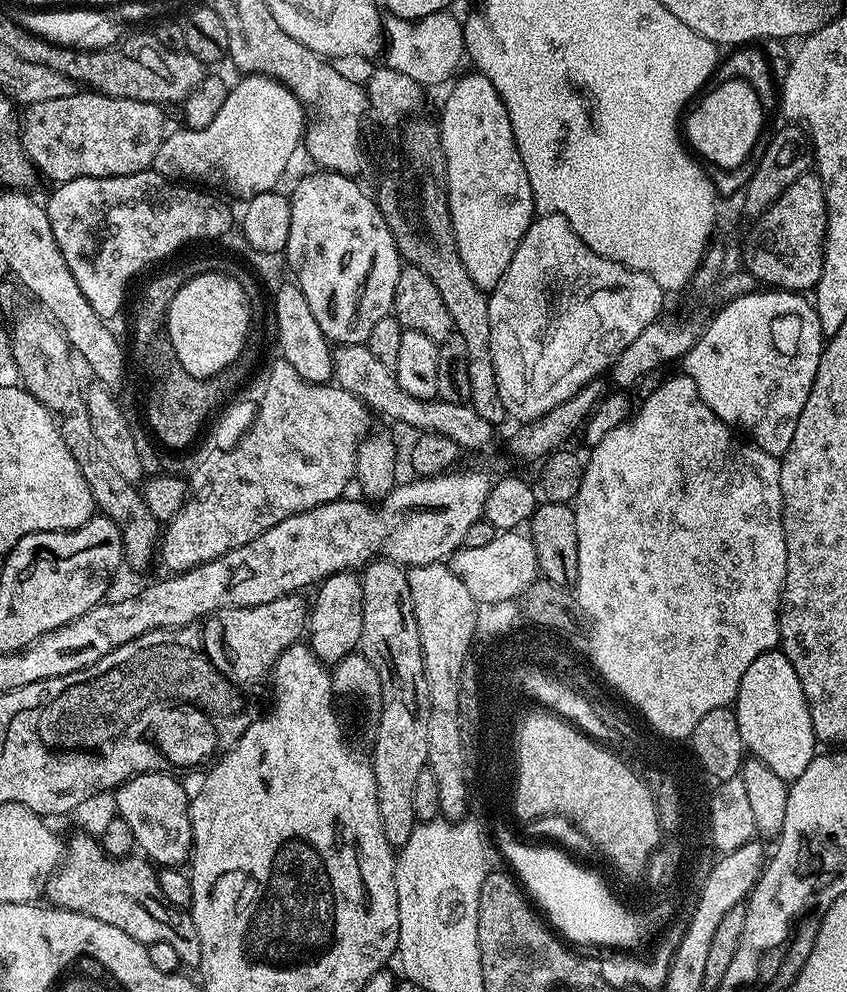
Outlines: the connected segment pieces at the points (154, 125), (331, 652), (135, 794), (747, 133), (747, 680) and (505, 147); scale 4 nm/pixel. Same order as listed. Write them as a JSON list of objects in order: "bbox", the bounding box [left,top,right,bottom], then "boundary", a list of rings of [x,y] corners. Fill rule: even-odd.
[{"bbox":[20,90,166,186],"boundary":[[[78,90],[70,98],[29,104],[23,109],[20,145],[41,177],[59,186],[74,178],[110,178],[149,171],[166,135],[163,107],[150,102]]]},{"bbox":[306,571,362,666],"boundary":[[[355,571],[336,572],[320,581],[315,592],[316,601],[310,604],[310,611],[306,616],[306,643],[324,665],[334,666],[343,656],[357,651],[360,643],[362,634],[360,577]]]},{"bbox":[115,772,192,866],"boundary":[[[137,772],[115,789],[115,811],[124,819],[126,826],[134,830],[136,848],[153,865],[180,866],[192,855],[192,823],[188,813],[190,792],[164,772]]]},{"bbox":[686,80,766,168],"boundary":[[[721,80],[715,86],[717,88],[709,87],[699,97],[700,105],[692,113],[691,111],[687,113],[686,140],[690,148],[692,143],[691,151],[697,157],[705,156],[710,163],[717,164],[720,168],[736,168],[751,154],[752,147],[755,146],[756,139],[764,128],[766,109],[760,105],[758,96],[746,82]]]},{"bbox":[734,652,818,781],"boundary":[[[763,652],[750,662],[738,686],[734,711],[745,749],[755,759],[766,762],[778,778],[795,781],[818,755],[818,741],[802,682],[798,682],[798,674],[794,674],[794,666],[790,666],[783,652]]]},{"bbox":[438,70,536,290],"boundary":[[[475,70],[469,73],[449,90],[444,109],[440,112],[438,127],[446,162],[448,213],[452,219],[454,242],[458,246],[462,266],[466,266],[466,274],[474,278],[478,287],[491,290],[502,274],[506,274],[506,266],[510,266],[510,258],[514,258],[518,242],[533,222],[536,207],[530,190],[530,178],[526,178],[526,166],[522,166],[522,154],[518,154],[518,146],[514,142],[510,114],[490,78],[481,76]]]}]

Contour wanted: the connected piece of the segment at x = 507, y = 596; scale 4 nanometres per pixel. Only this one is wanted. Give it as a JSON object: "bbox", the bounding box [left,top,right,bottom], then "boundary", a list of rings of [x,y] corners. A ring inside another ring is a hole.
{"bbox":[450,530,540,606],"boundary":[[[520,530],[501,531],[494,538],[494,542],[489,542],[487,546],[458,549],[450,557],[450,567],[480,606],[495,606],[515,601],[537,581],[540,571],[532,537]]]}

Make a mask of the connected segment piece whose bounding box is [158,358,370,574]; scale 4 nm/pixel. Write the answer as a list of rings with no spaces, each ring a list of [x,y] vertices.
[[[276,358],[276,368],[272,368],[272,380],[268,380],[268,396],[264,396],[264,408],[257,411],[260,420],[256,418],[256,427],[251,427],[250,431],[242,436],[240,448],[236,447],[233,451],[227,451],[220,456],[212,456],[212,460],[208,460],[208,464],[204,464],[204,468],[200,468],[200,472],[190,472],[187,477],[190,495],[178,510],[176,517],[167,521],[158,545],[158,560],[161,560],[168,567],[167,571],[169,573],[175,574],[177,572],[186,572],[190,568],[197,568],[200,564],[210,562],[246,542],[258,538],[258,534],[270,530],[270,526],[282,522],[282,518],[290,518],[299,512],[317,508],[319,504],[329,504],[332,500],[341,499],[347,493],[344,491],[347,490],[348,484],[350,488],[353,483],[356,475],[356,451],[360,449],[360,441],[365,439],[370,432],[370,429],[368,429],[369,406],[358,397],[346,389],[333,386],[331,383],[307,384],[294,370],[294,366],[290,366],[290,362],[286,362],[283,358]]]

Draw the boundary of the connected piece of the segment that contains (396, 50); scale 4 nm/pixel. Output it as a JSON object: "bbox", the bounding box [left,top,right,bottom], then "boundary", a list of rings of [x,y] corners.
{"bbox":[383,10,465,88],"boundary":[[[445,10],[424,15],[418,20],[389,15],[383,21],[385,65],[413,78],[421,87],[430,88],[446,81],[465,57],[463,23]]]}

